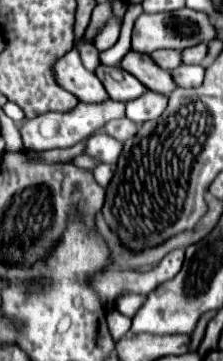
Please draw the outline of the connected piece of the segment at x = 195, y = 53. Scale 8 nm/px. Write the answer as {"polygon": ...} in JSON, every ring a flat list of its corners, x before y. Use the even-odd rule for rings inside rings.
{"polygon":[[199,43,195,47,187,47,181,51,183,55,183,63,201,63,201,59,207,55,207,45,205,43]]}

